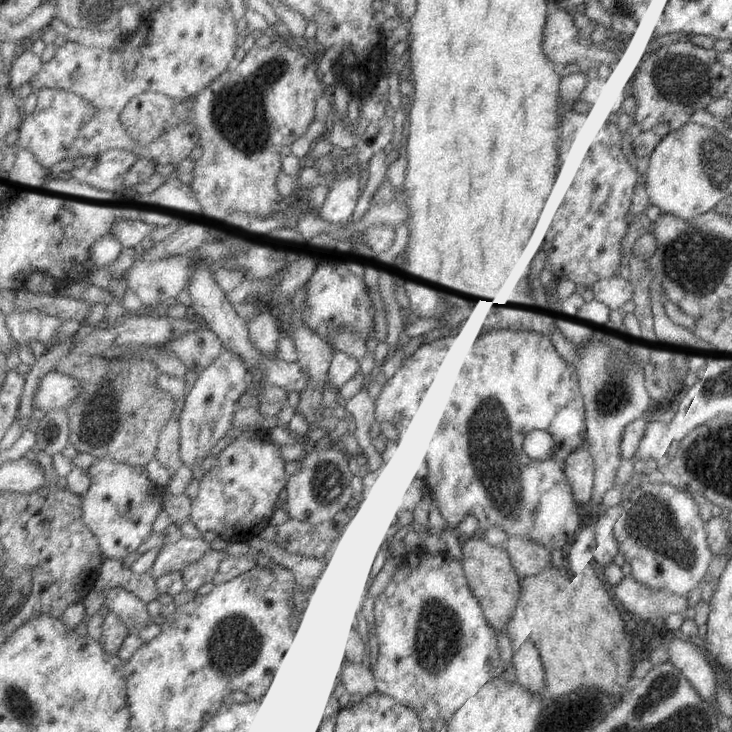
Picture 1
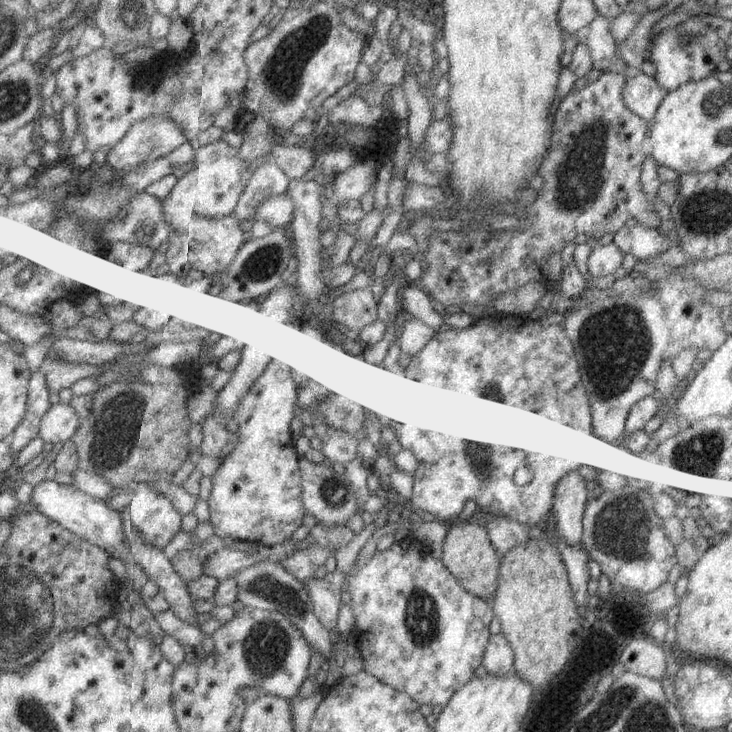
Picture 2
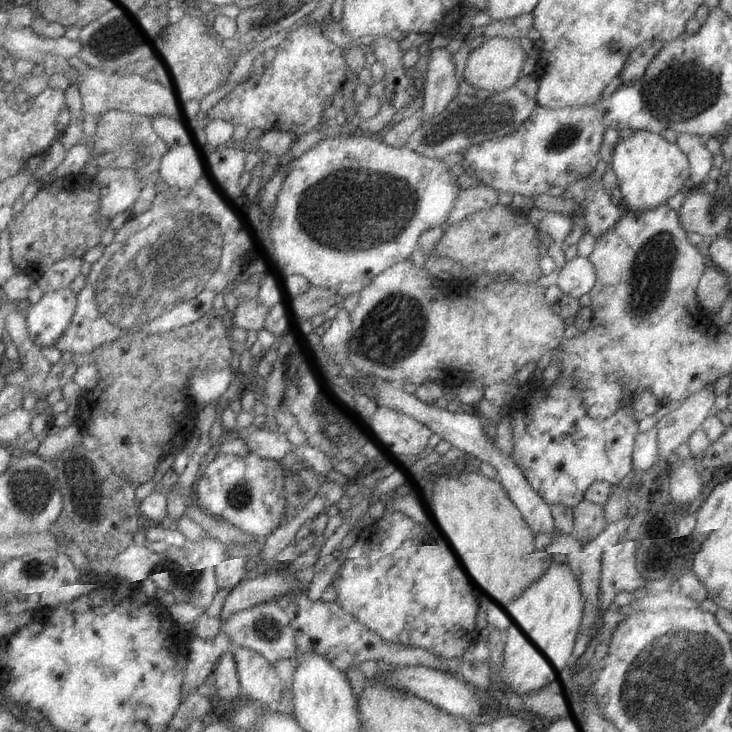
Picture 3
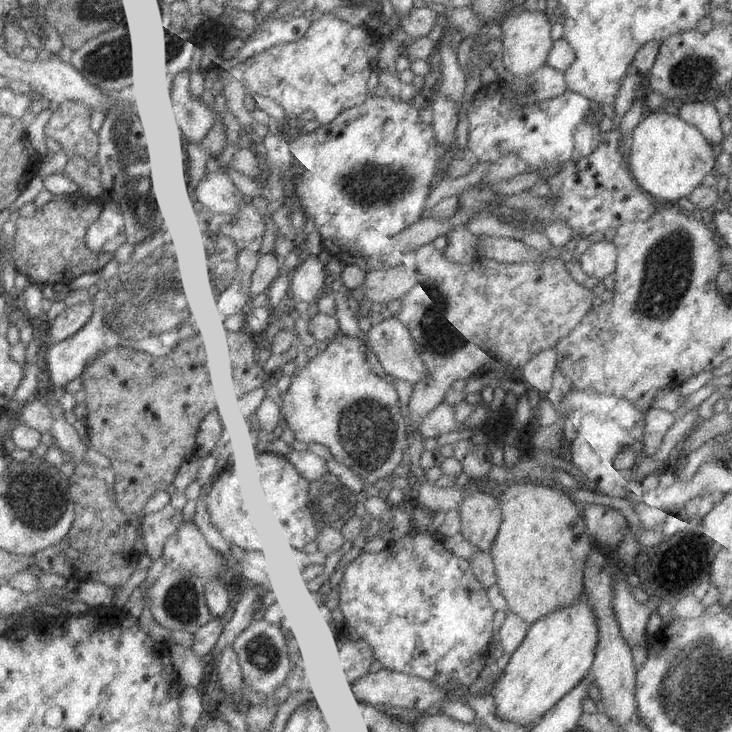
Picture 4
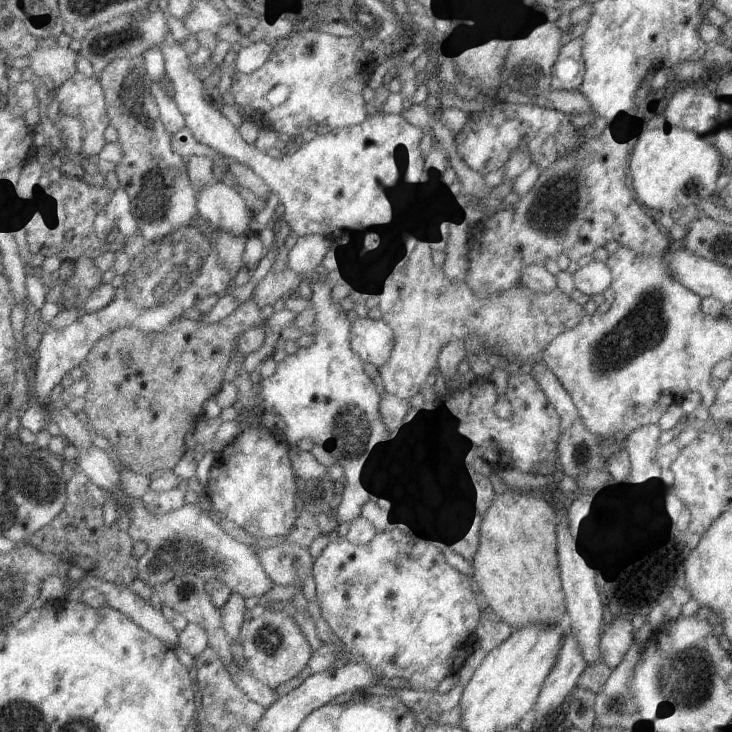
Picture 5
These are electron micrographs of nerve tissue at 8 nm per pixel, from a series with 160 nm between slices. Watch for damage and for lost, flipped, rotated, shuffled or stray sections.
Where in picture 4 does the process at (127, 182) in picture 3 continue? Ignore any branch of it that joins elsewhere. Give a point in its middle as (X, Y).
(108, 234)

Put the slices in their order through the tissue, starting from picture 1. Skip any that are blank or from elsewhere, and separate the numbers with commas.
1, 2, 5, 4, 3

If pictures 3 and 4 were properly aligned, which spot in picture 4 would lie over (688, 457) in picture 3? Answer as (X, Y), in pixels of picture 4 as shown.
(710, 436)

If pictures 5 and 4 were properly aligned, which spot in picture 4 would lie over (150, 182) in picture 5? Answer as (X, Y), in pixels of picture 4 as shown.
(149, 197)

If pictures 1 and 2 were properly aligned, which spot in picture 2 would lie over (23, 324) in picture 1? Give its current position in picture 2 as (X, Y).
(46, 355)

